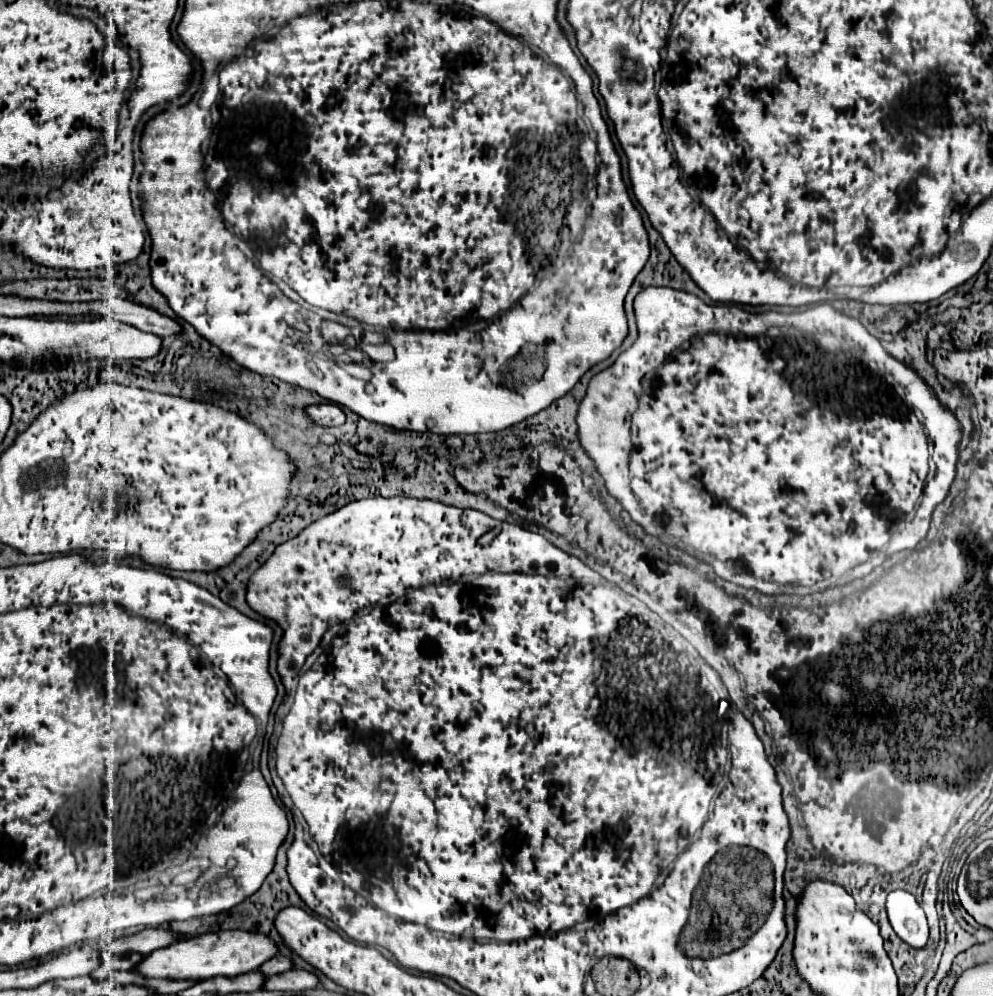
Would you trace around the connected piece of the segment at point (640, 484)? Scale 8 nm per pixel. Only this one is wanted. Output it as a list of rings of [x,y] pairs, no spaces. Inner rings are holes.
[[[646,287],[646,289],[642,289],[642,291],[636,295],[636,299],[634,299],[634,309],[636,309],[636,323],[638,323],[638,341],[636,341],[630,349],[626,349],[608,369],[600,371],[598,375],[594,375],[594,377],[590,379],[586,397],[580,401],[578,415],[576,415],[580,443],[582,443],[584,451],[586,451],[586,455],[594,461],[596,469],[604,475],[609,494],[616,498],[623,508],[630,513],[630,517],[632,517],[648,535],[653,535],[663,543],[669,546],[675,546],[682,551],[686,551],[686,553],[690,553],[692,557],[702,559],[704,562],[712,565],[712,567],[714,567],[714,573],[716,573],[720,579],[730,581],[730,583],[740,585],[740,587],[746,587],[746,589],[756,589],[756,591],[760,591],[760,593],[764,593],[764,595],[810,595],[810,593],[816,593],[816,591],[824,591],[824,589],[828,589],[828,587],[844,585],[844,583],[856,579],[858,575],[862,577],[862,575],[870,573],[870,571],[874,569],[874,559],[876,559],[876,565],[882,565],[890,555],[894,555],[894,553],[898,553],[898,551],[914,549],[914,547],[926,537],[928,527],[932,527],[932,519],[934,519],[936,509],[938,509],[940,505],[950,505],[952,499],[954,499],[954,501],[958,499],[958,497],[948,497],[950,485],[952,485],[952,481],[956,481],[956,477],[958,477],[958,467],[960,467],[960,459],[962,459],[962,455],[960,455],[960,453],[962,453],[962,451],[960,451],[960,447],[962,447],[962,425],[960,425],[960,421],[956,419],[954,411],[950,411],[946,405],[942,405],[942,403],[938,401],[936,393],[930,391],[930,387],[926,387],[924,403],[916,403],[916,407],[914,407],[914,401],[910,401],[910,393],[914,393],[916,379],[910,379],[912,375],[908,375],[908,379],[906,379],[906,363],[902,363],[902,361],[894,359],[890,353],[886,353],[886,349],[880,345],[880,341],[878,341],[874,335],[870,335],[868,329],[866,329],[860,321],[852,319],[850,315],[846,315],[846,313],[842,313],[842,311],[836,311],[836,309],[832,307],[832,301],[820,301],[820,303],[812,303],[812,305],[804,305],[804,307],[782,305],[788,306],[788,313],[779,313],[776,311],[766,311],[758,314],[746,313],[743,306],[742,303],[718,303],[708,305],[704,303],[702,299],[698,299],[696,295],[692,295],[692,293],[678,291],[678,289],[672,289],[672,287]],[[820,304],[824,305],[822,305],[822,313],[820,313],[818,321],[810,323],[810,308]],[[894,379],[906,379],[906,381],[910,381],[910,385],[902,387],[900,381],[894,381]],[[926,431],[932,431],[932,439],[934,439],[934,442],[930,439]]]

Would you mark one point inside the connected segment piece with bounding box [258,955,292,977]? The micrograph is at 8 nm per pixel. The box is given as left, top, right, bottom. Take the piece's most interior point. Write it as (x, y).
(276, 964)

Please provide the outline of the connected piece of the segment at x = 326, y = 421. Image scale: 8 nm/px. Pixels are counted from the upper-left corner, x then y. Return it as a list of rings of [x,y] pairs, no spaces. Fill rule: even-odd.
[[[320,403],[320,405],[310,405],[306,407],[306,417],[310,417],[310,421],[314,425],[322,425],[322,427],[338,427],[346,421],[342,409],[334,403]]]

